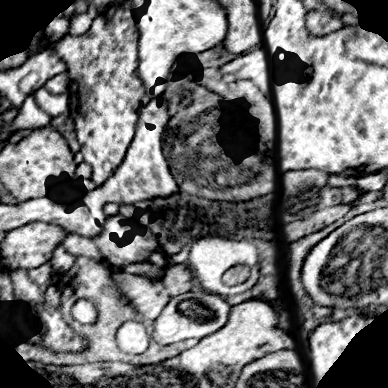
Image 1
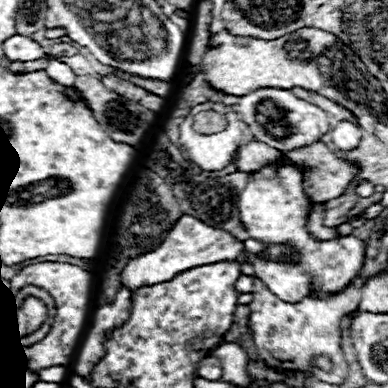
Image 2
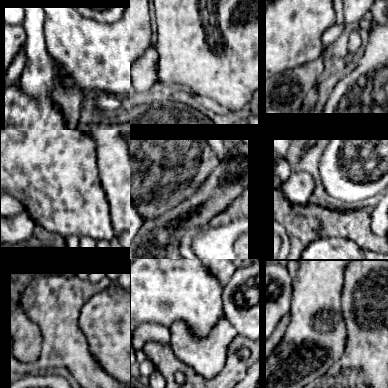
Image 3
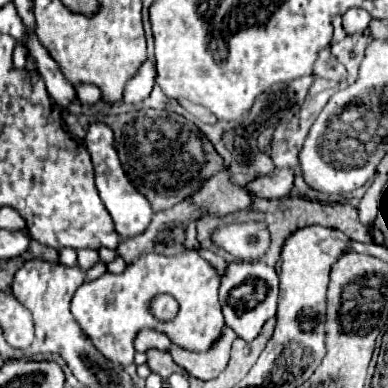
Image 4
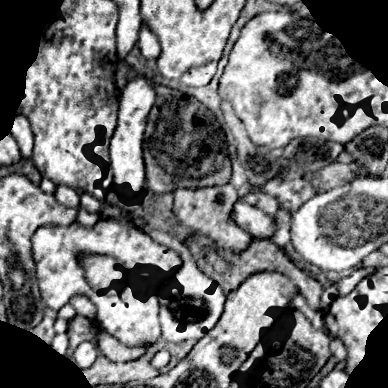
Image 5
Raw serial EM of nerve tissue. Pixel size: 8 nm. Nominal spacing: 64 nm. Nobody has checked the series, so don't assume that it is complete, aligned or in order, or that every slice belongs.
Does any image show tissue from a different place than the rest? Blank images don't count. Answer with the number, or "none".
none

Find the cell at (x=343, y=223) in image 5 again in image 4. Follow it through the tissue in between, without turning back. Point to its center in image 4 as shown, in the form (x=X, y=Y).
(x=341, y=153)

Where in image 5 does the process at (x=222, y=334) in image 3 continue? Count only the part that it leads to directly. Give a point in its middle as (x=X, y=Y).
(x=109, y=346)

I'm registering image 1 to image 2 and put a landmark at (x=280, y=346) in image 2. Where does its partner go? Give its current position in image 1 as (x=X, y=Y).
(x=31, y=150)

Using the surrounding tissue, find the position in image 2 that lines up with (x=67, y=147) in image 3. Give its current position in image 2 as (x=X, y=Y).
(x=146, y=314)

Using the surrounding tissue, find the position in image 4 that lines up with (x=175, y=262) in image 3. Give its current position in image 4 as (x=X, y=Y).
(x=179, y=264)

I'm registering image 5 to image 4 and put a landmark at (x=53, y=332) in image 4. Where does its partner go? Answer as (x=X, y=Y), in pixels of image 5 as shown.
(x=4, y=246)

